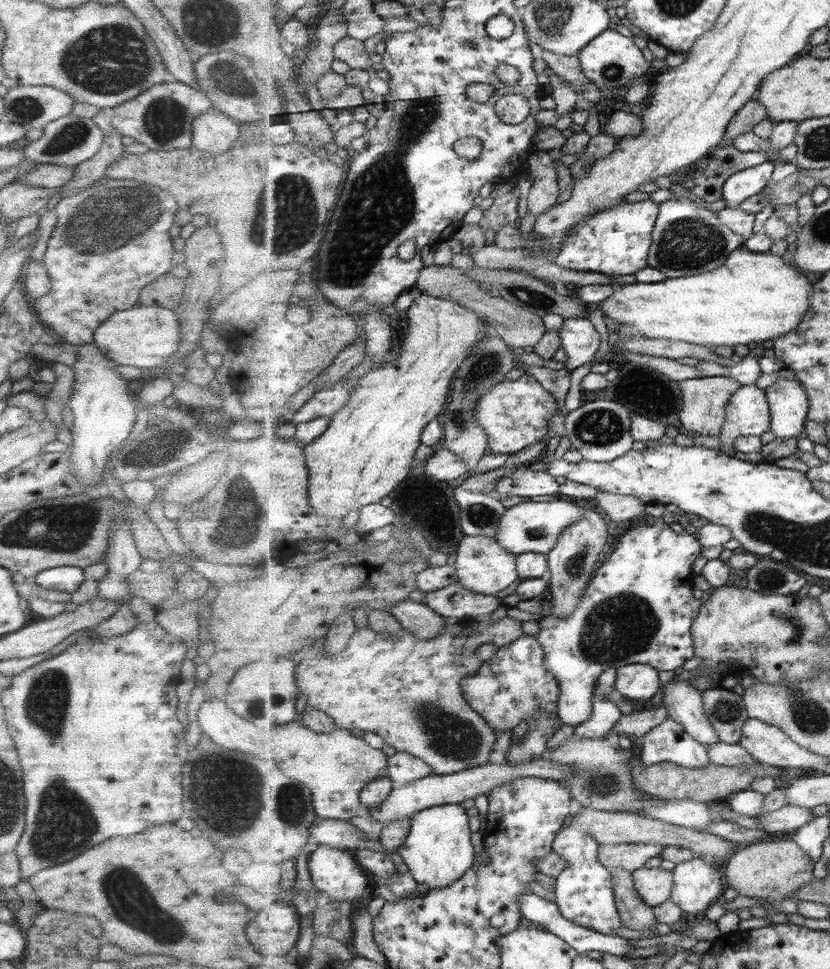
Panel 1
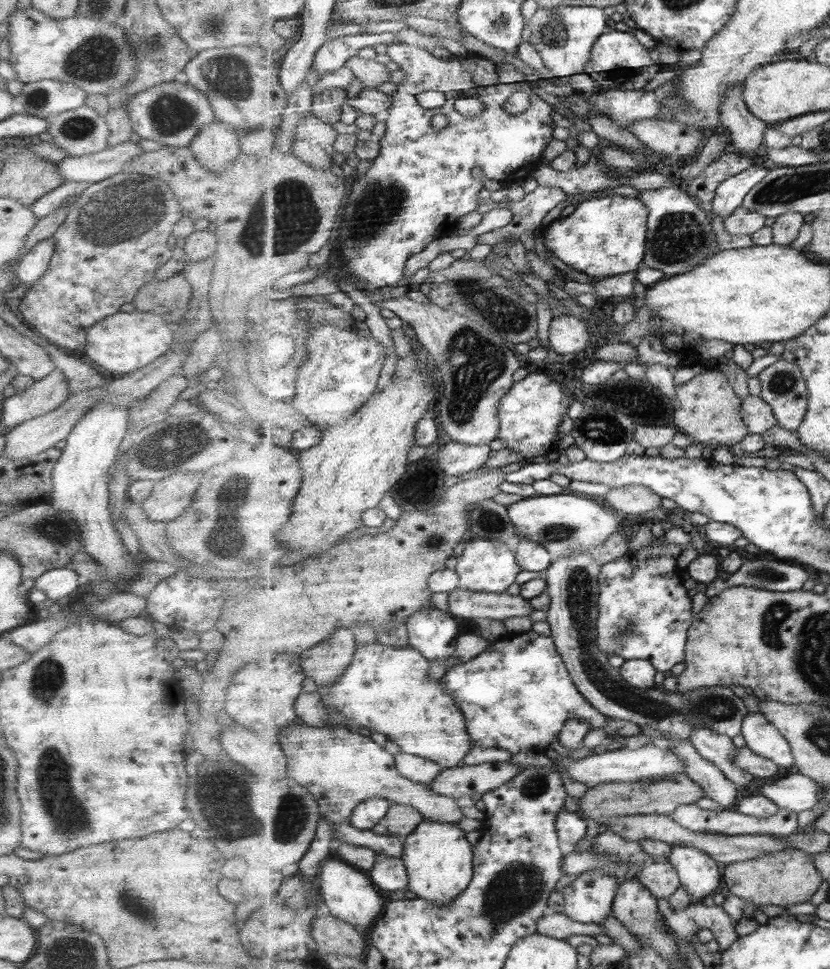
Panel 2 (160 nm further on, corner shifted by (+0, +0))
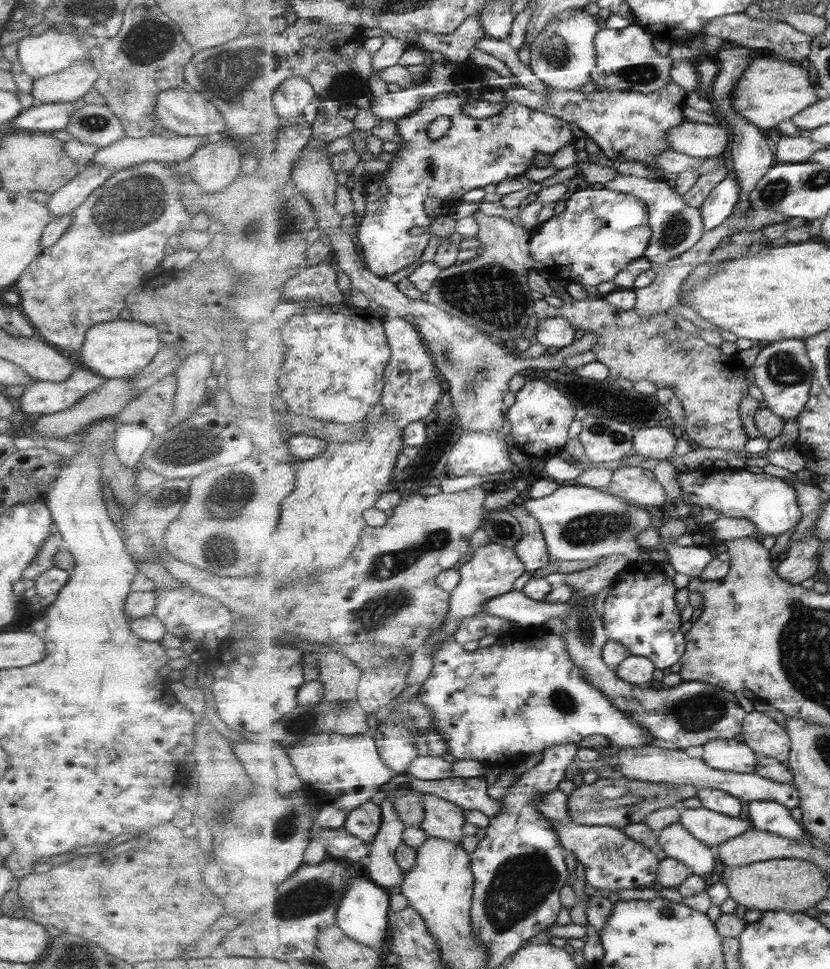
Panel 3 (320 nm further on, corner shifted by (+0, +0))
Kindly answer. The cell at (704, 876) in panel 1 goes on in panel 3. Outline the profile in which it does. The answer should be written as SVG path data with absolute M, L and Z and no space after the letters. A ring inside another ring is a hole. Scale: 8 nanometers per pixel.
M683 823L670 824L659 833L659 846L667 857L688 864L695 875L709 876L715 870L713 848L693 836Z

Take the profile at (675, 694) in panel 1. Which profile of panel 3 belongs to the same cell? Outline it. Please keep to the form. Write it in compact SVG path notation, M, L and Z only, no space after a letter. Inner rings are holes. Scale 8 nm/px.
M718 738L704 744L702 759L717 770L753 774L756 772L758 755L745 741Z

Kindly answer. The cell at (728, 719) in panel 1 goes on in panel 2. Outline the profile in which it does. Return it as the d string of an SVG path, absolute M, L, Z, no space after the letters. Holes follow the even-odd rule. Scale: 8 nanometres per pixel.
M618 531L605 545L593 547L589 551L579 551L577 555L555 558L546 570L548 594L552 600L551 608L547 611L551 637L577 688L599 712L610 718L638 724L642 734L652 738L660 747L666 738L690 738L696 726L704 726L730 737L739 736L750 712L745 702L730 687L710 686L684 693L677 690L666 691L660 687L637 688L630 685L621 674L620 668L613 668L608 655L597 648L600 572L605 565L630 552L629 542L629 534Z

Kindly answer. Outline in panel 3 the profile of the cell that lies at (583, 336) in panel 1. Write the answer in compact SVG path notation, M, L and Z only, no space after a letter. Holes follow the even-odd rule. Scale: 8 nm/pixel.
M564 317L557 318L545 318L545 320L540 320L538 327L536 328L534 342L539 342L546 348L551 348L551 346L565 348L575 341L575 336L577 336L577 329L569 323Z

